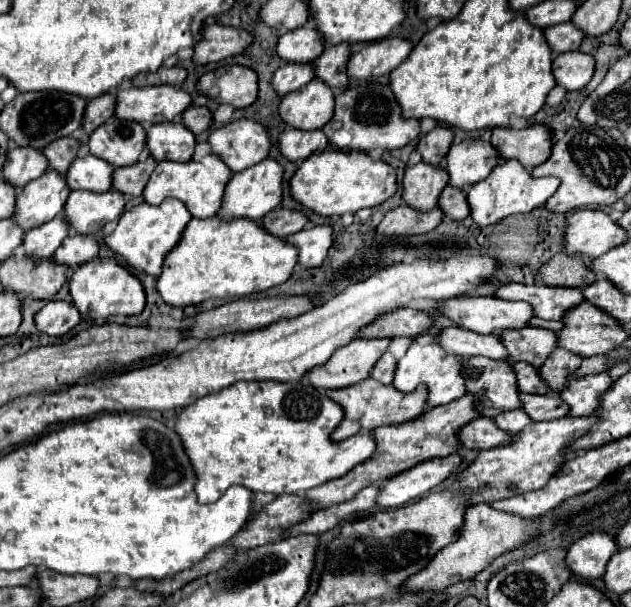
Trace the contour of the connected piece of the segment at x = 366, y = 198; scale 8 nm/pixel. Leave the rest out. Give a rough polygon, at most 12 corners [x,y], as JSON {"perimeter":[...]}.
{"perimeter":[[364,153],[310,155],[292,199],[322,217],[378,207],[396,171]]}

